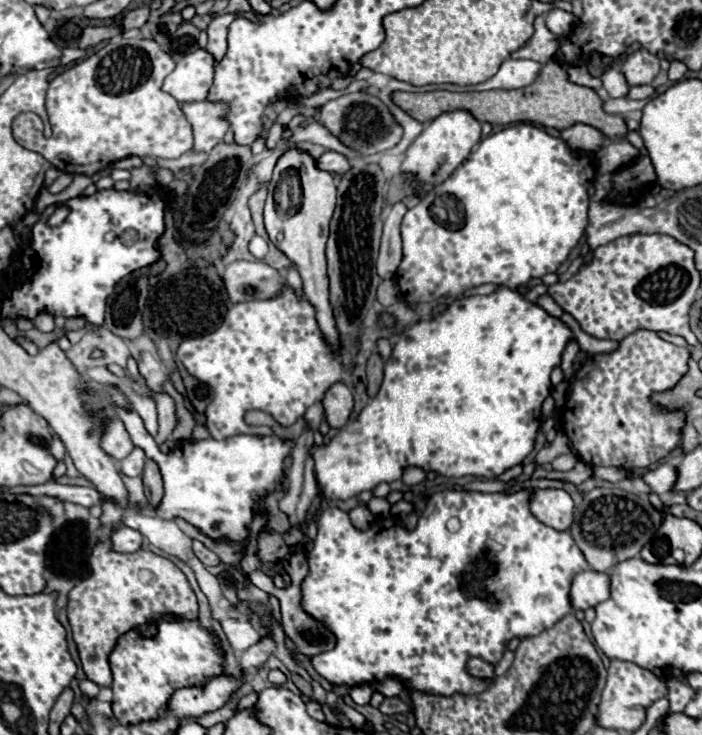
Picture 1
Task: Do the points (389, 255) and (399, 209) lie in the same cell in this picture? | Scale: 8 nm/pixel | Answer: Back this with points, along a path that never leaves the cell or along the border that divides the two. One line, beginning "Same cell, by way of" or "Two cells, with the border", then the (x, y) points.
Same cell, by way of (394, 232)

